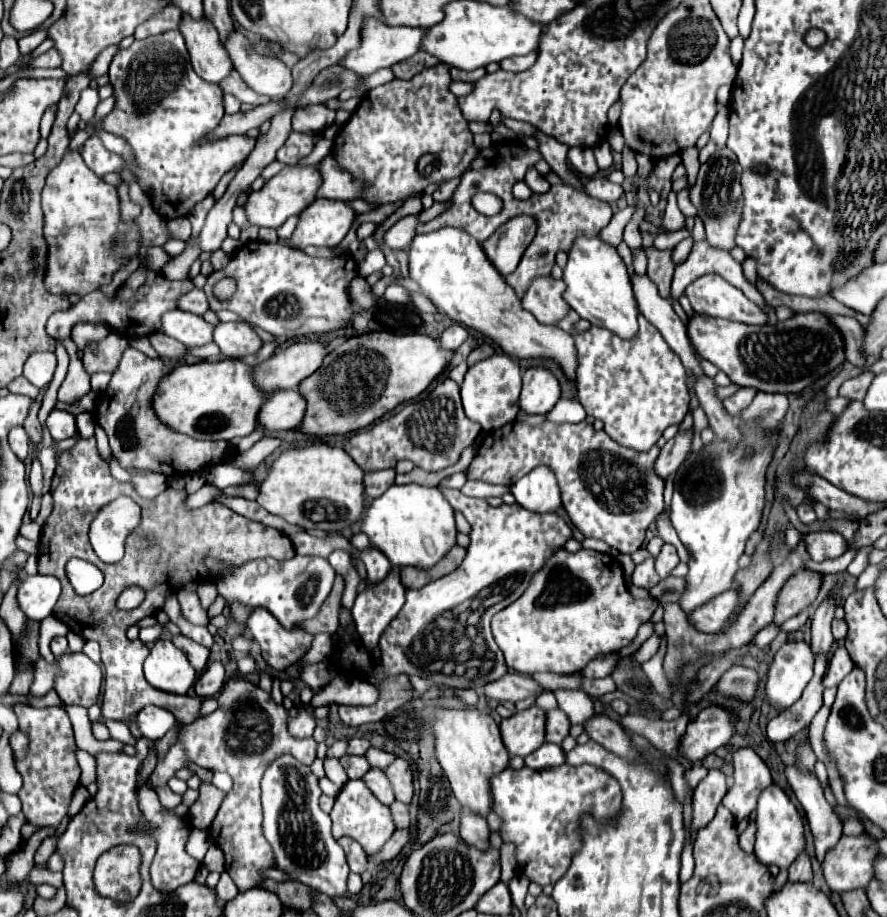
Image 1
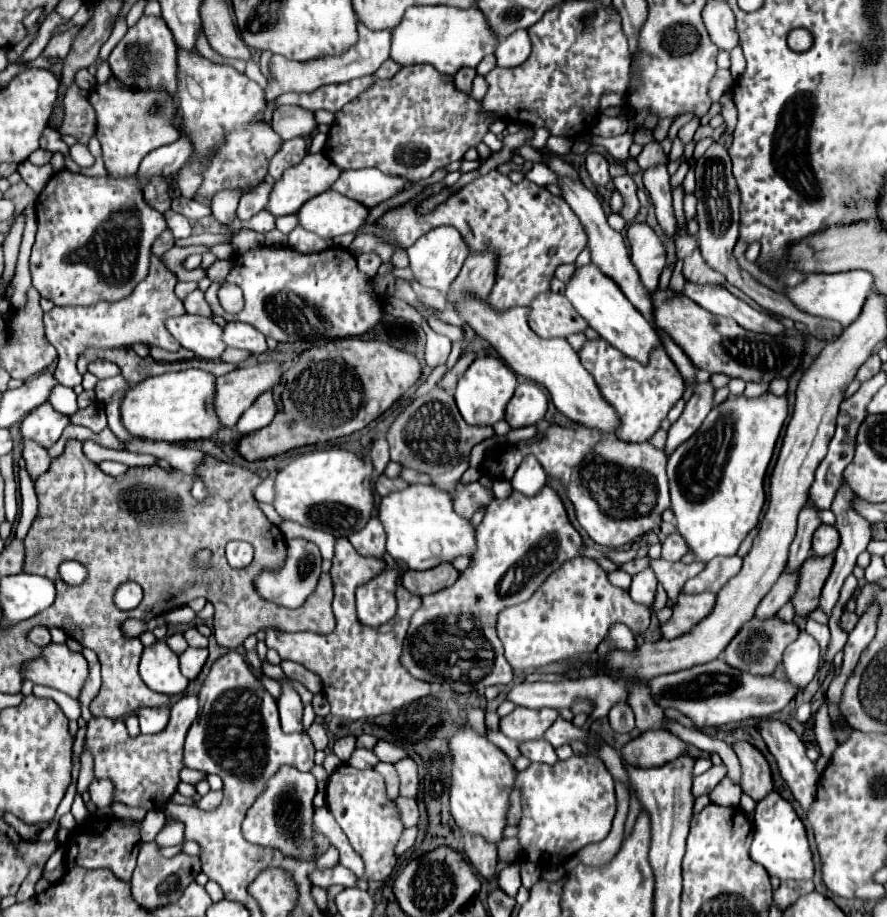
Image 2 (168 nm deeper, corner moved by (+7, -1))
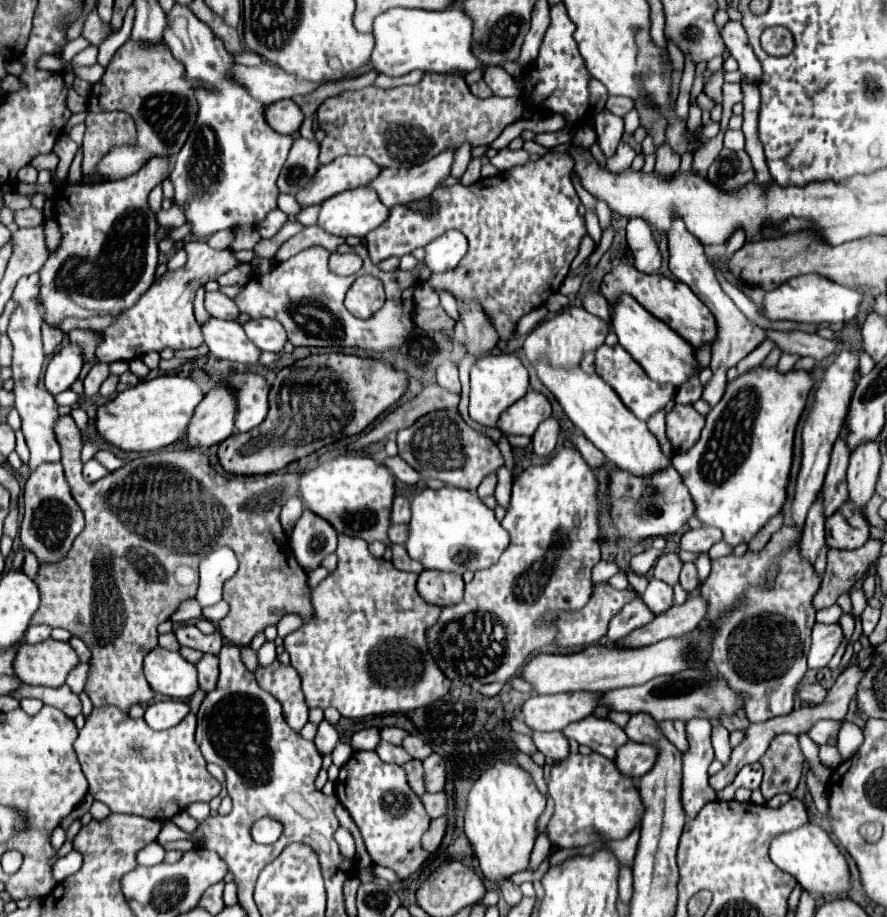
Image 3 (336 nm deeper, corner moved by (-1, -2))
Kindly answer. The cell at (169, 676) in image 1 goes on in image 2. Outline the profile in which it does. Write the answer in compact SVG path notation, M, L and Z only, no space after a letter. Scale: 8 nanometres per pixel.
M163 639L151 647L145 647L139 663L139 673L151 691L165 695L179 695L187 689L189 683L187 677L183 677L179 671L177 655Z

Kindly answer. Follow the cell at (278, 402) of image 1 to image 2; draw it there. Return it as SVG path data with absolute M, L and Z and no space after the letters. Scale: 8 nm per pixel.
M267 391L251 405L251 409L247 409L241 415L241 419L237 423L237 431L243 435L259 431L261 427L267 427L273 421L275 413L277 413L277 405L273 401L273 393Z

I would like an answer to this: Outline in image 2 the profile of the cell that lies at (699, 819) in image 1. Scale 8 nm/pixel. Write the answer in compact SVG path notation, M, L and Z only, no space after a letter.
M721 765L721 767L711 767L703 775L695 777L693 779L693 789L691 789L693 799L699 799L701 795L709 795L715 789L715 785L725 777L725 773L727 773L727 769L725 769L725 765Z

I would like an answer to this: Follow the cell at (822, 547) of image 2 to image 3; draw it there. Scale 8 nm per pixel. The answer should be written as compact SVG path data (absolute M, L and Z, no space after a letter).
M851 500L831 516L831 520L825 520L827 530L827 546L831 548L859 548L869 540L869 522L861 508L851 508Z

